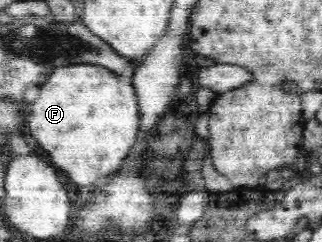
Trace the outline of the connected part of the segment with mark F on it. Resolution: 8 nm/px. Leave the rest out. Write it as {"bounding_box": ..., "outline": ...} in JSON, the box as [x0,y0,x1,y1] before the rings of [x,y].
{"bounding_box":[26,64,138,186],"outline":[[[76,64],[55,68],[48,82],[40,86],[40,96],[27,105],[26,126],[34,140],[46,150],[52,166],[68,174],[80,186],[94,184],[100,176],[108,176],[122,166],[138,134],[138,100],[134,86],[122,82],[118,75],[106,67],[93,64]]]}

